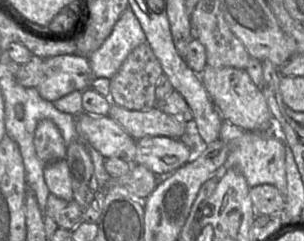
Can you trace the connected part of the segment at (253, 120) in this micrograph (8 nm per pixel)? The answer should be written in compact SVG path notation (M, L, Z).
M206 65L200 74L201 81L224 120L246 131L267 129L271 113L262 91L253 83L244 69L233 67L214 68Z

